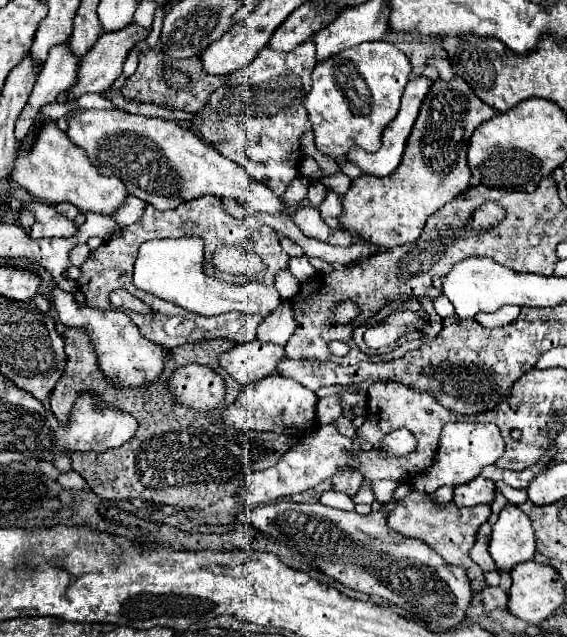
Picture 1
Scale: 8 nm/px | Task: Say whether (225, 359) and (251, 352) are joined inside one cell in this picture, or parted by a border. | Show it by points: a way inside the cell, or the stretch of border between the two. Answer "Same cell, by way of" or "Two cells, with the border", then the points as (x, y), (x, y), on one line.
Same cell, by way of (238, 356)

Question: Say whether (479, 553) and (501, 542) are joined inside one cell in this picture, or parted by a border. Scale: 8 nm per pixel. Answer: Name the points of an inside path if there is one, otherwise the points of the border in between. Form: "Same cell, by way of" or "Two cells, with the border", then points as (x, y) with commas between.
Two cells, with the border (492, 525), (490, 547), (488, 548), (488, 552), (490, 552), (491, 559), (494, 559), (495, 567), (498, 567), (498, 571)

